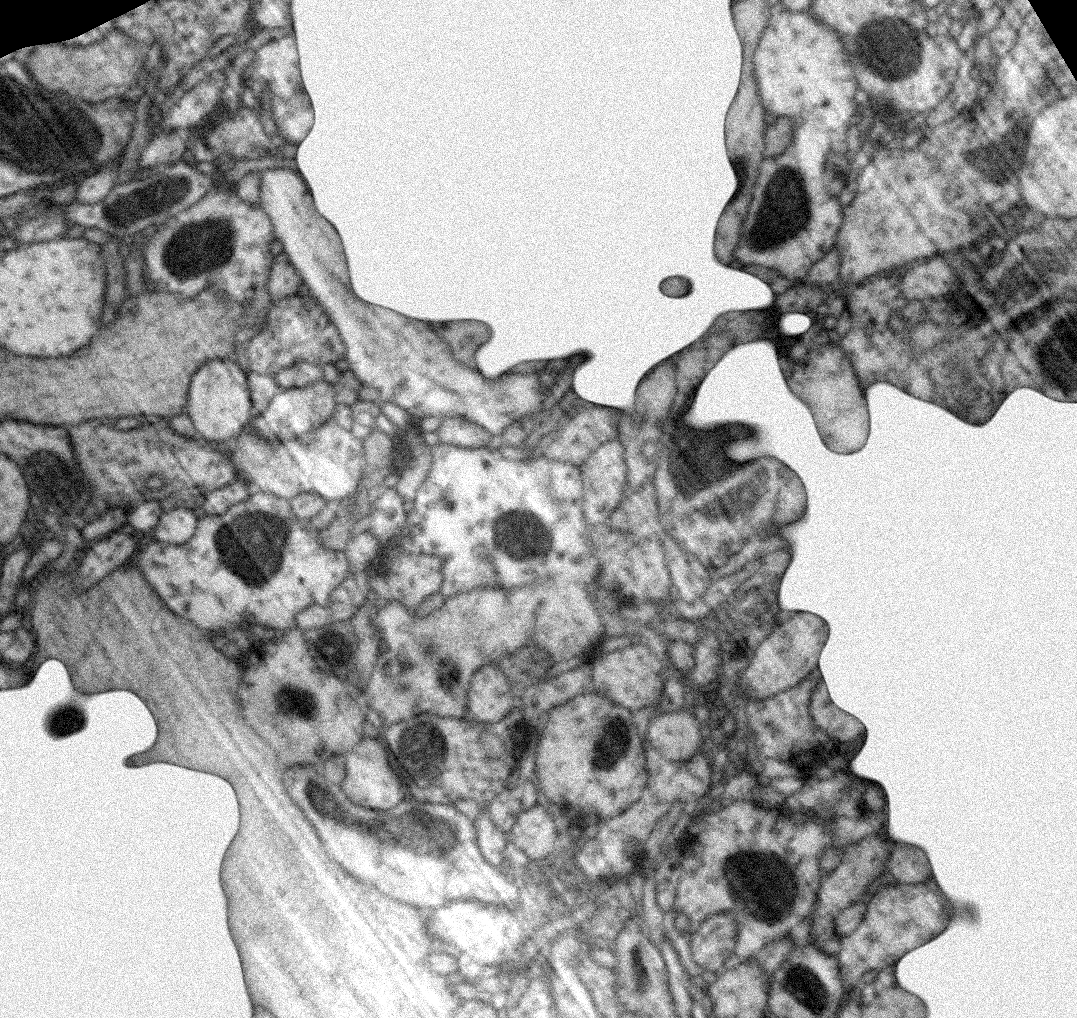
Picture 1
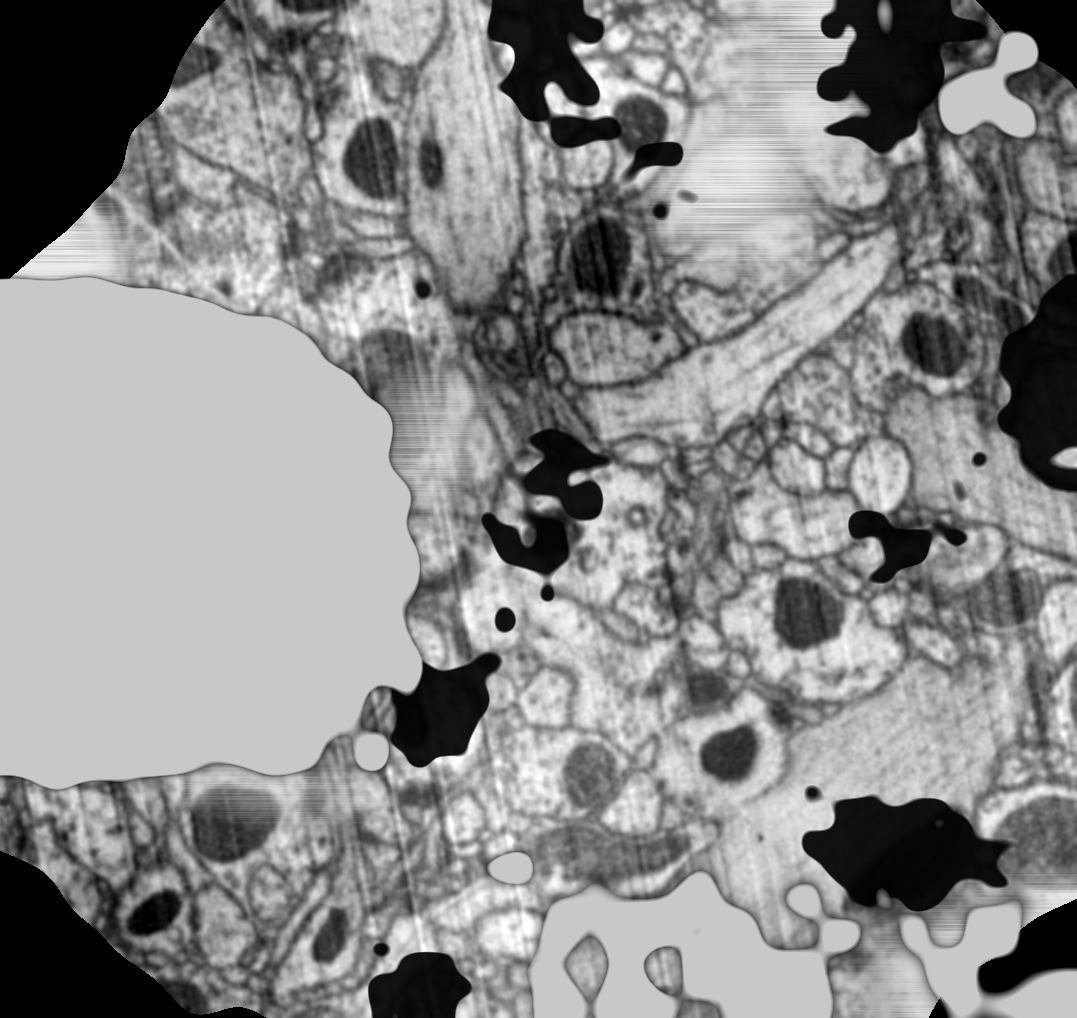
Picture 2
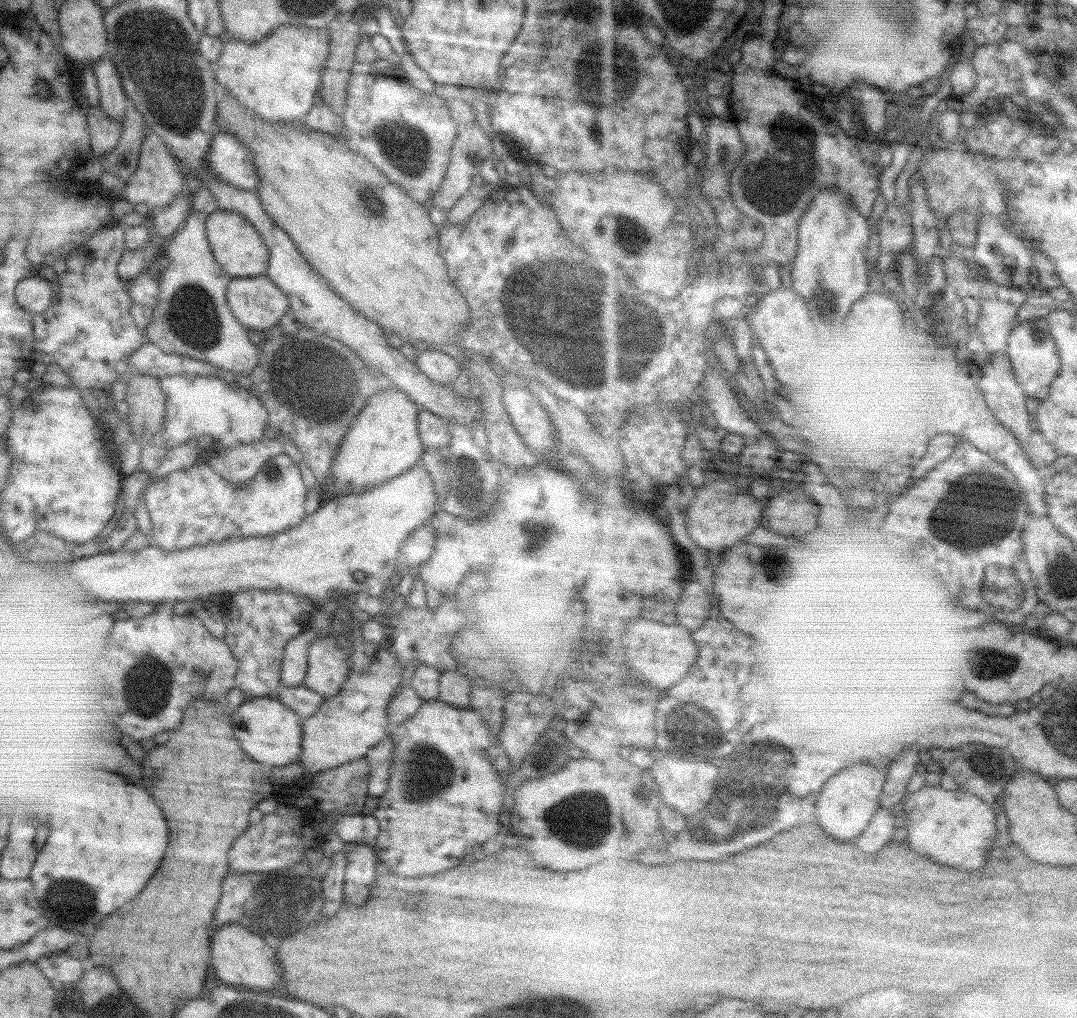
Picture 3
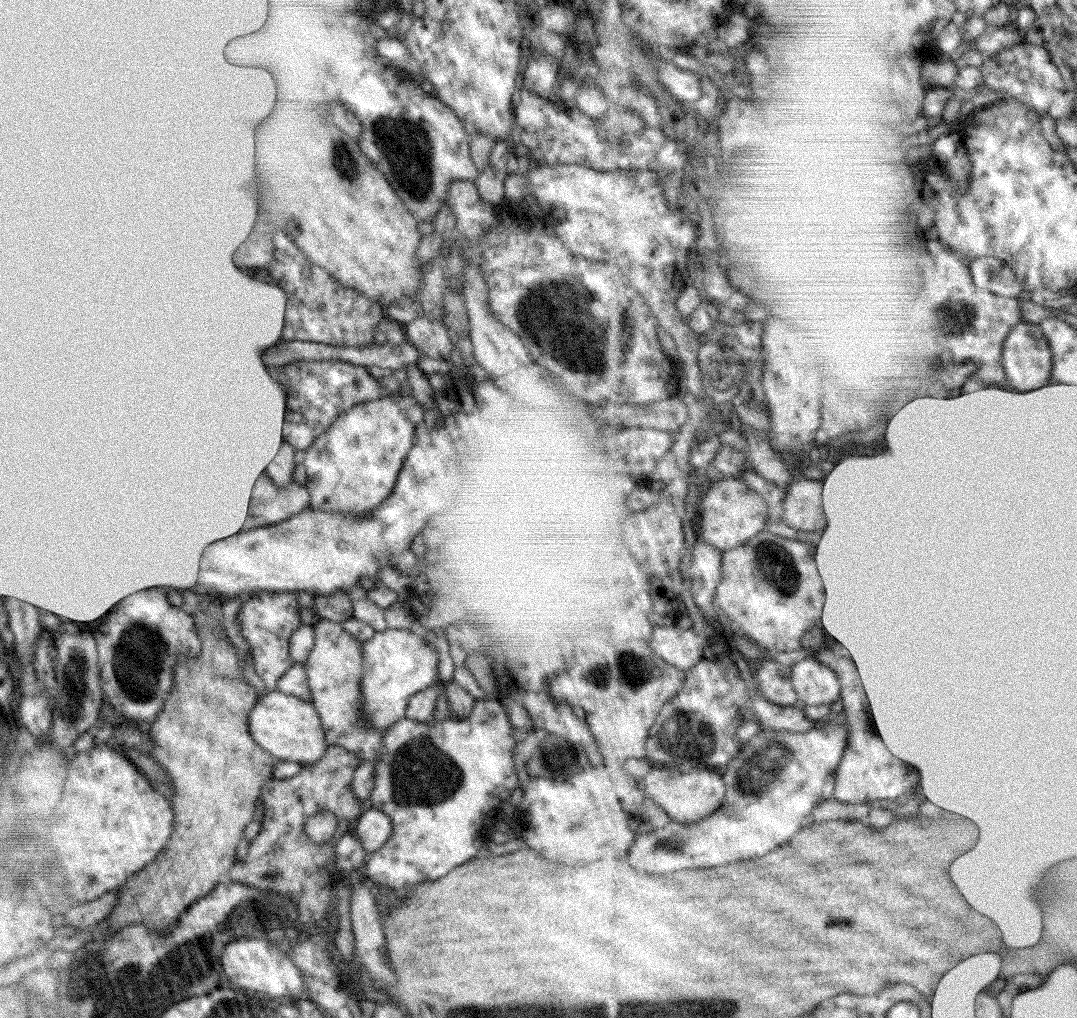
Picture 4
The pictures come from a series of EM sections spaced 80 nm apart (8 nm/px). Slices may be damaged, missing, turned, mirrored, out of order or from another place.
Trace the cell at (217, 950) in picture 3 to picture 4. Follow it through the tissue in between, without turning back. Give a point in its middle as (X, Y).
(259, 966)

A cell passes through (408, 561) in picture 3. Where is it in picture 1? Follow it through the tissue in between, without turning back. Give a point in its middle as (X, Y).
(461, 431)

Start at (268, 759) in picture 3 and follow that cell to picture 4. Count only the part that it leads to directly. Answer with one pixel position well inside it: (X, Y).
(287, 728)

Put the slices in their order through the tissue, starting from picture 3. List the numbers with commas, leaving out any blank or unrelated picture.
3, 2, 1, 4

